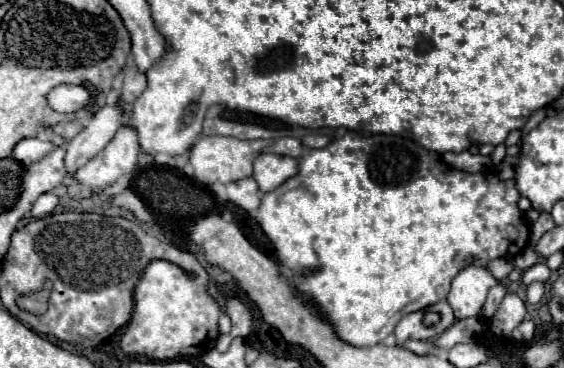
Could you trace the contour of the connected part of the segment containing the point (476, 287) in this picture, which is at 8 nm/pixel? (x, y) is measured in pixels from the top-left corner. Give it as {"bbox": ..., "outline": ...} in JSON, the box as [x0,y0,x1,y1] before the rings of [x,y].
{"bbox":[447,265,497,319],"outline":[[[467,265],[461,269],[451,281],[451,291],[447,295],[447,303],[453,307],[457,319],[479,315],[487,291],[497,283],[497,279],[485,269],[477,265]]]}

